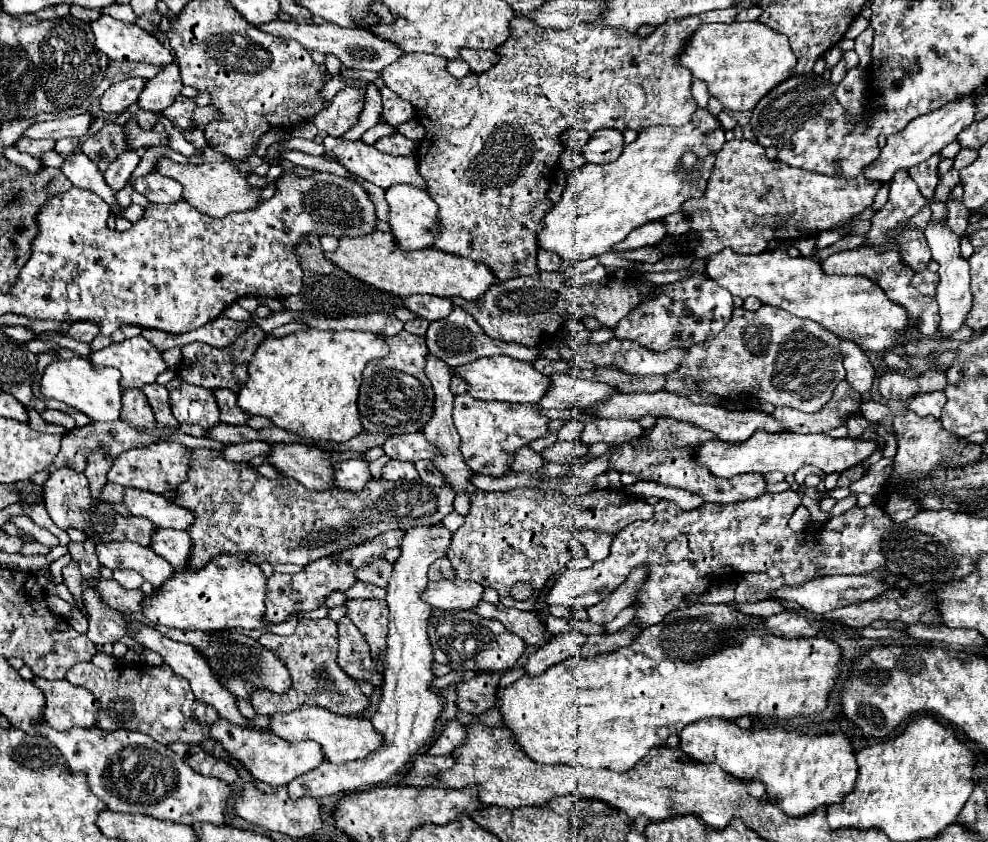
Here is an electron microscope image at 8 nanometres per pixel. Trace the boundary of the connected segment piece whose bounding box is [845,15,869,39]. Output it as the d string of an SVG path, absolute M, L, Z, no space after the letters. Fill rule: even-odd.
M857 15L857 17L853 19L853 23L849 25L845 37L847 37L847 39L855 39L855 37L857 37L857 35L867 27L867 25L869 25L869 21L867 21L863 15Z

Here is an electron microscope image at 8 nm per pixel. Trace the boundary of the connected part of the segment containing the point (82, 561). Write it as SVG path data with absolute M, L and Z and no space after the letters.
M85 537L83 543L69 543L69 555L73 557L73 561L79 563L79 569L85 581L91 581L91 577L93 579L99 577L101 563L97 559L95 541L91 537Z

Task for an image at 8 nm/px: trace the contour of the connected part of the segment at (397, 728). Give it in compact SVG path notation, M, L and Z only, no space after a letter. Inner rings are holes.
M443 525L435 527L415 527L405 533L401 541L401 557L395 561L395 575L391 575L387 585L387 605L389 605L389 635L387 635L387 647L379 661L383 663L383 687L381 687L381 701L377 707L377 713L371 717L375 723L375 729L381 729L385 741L383 747L369 753L367 757L359 761L349 761L343 765L335 763L321 763L317 769L303 773L295 777L287 789L291 799L299 797L313 797L323 799L337 793L353 793L367 789L371 785L387 783L395 775L407 771L409 761L413 755L423 749L435 735L437 723L441 713L445 711L443 697L431 689L431 683L435 679L433 673L433 647L429 641L429 617L431 607L421 599L421 595L427 589L427 569L429 565L443 557L451 545L451 531L447 531Z

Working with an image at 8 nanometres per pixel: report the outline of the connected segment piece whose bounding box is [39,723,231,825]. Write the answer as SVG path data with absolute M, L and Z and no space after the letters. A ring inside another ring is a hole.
M39 723L39 731L61 751L71 771L83 771L87 775L89 787L93 795L97 795L111 811L117 813L143 813L151 815L155 819L167 819L181 825L195 825L195 823L213 823L213 825L225 825L225 807L227 799L231 795L229 783L207 777L191 769L183 759L179 759L167 745L161 745L153 741L151 735L129 731L129 729L117 729L117 731L105 731L99 727L93 729L69 729L65 733L51 729L47 723Z

